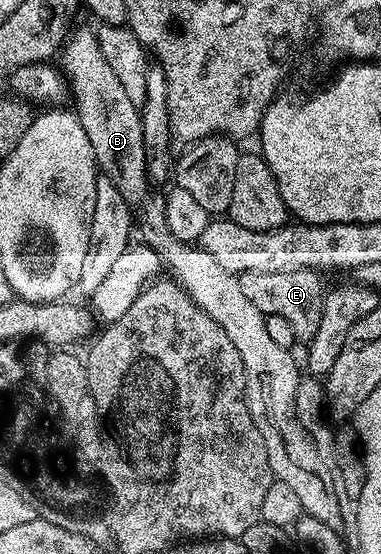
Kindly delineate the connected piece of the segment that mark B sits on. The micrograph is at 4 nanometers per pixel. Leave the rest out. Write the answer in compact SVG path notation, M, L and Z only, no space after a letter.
M79 27L66 38L59 51L59 60L61 59L62 64L60 63L60 66L63 68L63 78L71 99L73 95L72 110L87 133L87 141L91 141L91 149L95 153L95 161L100 174L108 175L111 181L115 181L119 193L123 193L123 197L131 205L137 205L137 202L141 202L141 217L139 213L140 242L144 246L152 248L156 255L161 256L162 264L168 271L170 269L174 277L177 278L174 279L176 286L189 295L195 301L195 305L202 307L219 324L223 329L223 333L227 333L227 337L231 339L231 345L235 345L235 349L239 349L239 357L243 361L243 369L245 370L249 410L255 413L255 422L265 442L267 453L270 455L269 466L273 468L274 476L280 482L291 485L291 490L299 496L299 505L304 514L319 517L319 521L323 521L323 525L340 528L342 526L341 499L337 496L339 487L335 482L334 472L323 469L323 464L319 461L319 453L315 453L315 445L309 440L309 435L297 420L297 414L295 413L295 389L299 389L301 382L299 374L297 375L297 363L293 360L292 354L294 352L283 345L275 345L274 339L267 334L266 315L259 313L259 309L255 309L255 305L251 305L250 299L243 293L241 280L238 276L233 275L227 269L223 269L219 265L219 261L215 261L215 257L211 257L206 251L202 251L198 246L182 243L180 239L176 239L169 232L169 226L166 225L164 198L158 197L156 199L155 196L149 195L149 178L151 178L151 175L149 162L145 159L139 104L131 101L131 97L127 97L119 77L115 77L111 65L107 65L106 59L103 58L103 49L99 49L96 30L90 29L88 31L85 27Z

